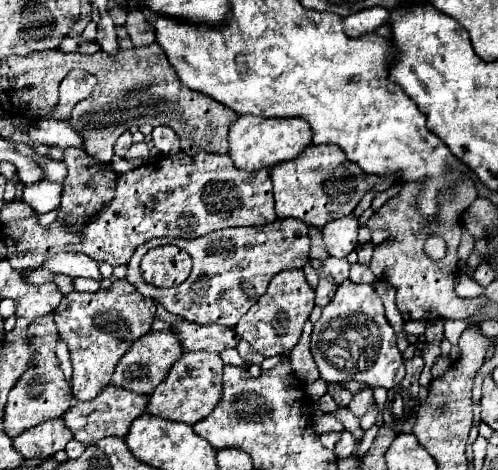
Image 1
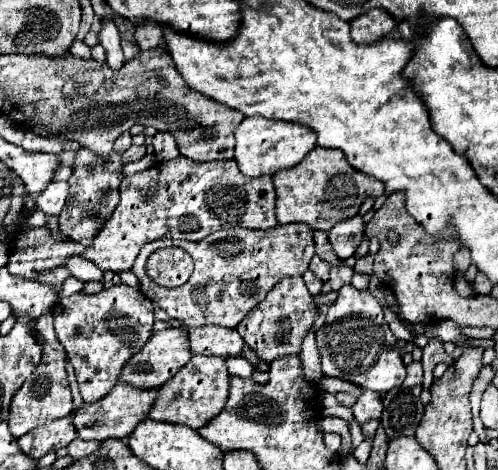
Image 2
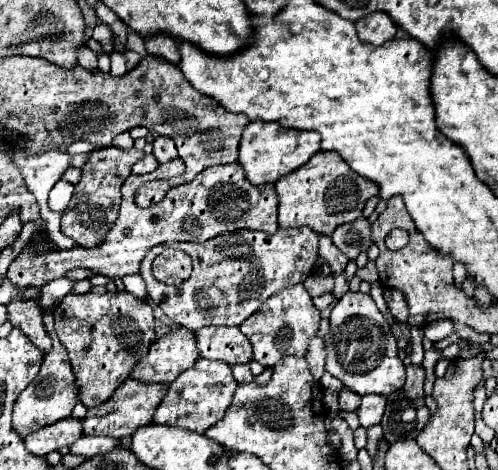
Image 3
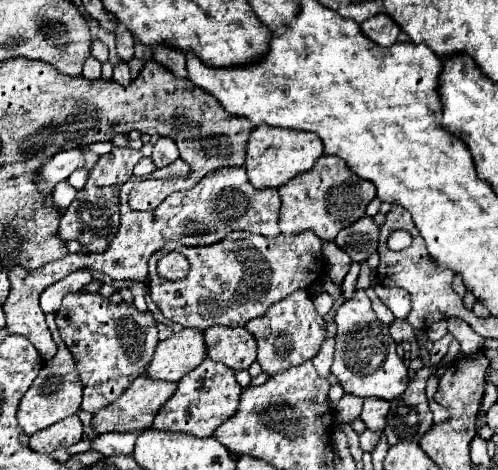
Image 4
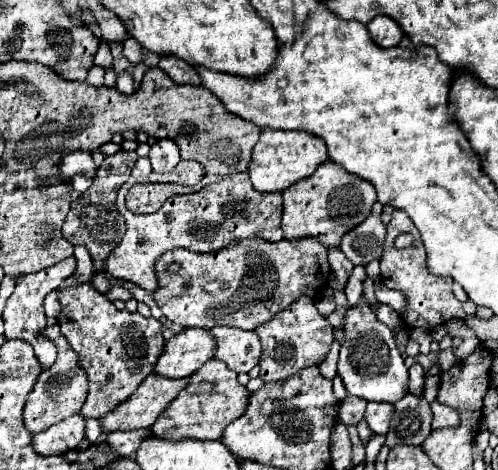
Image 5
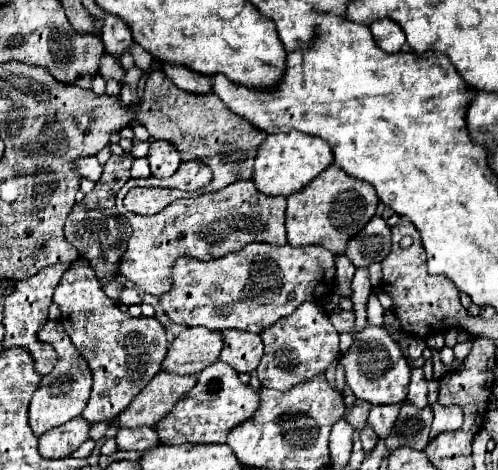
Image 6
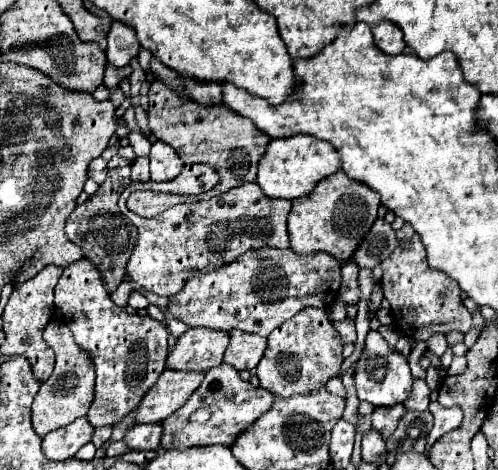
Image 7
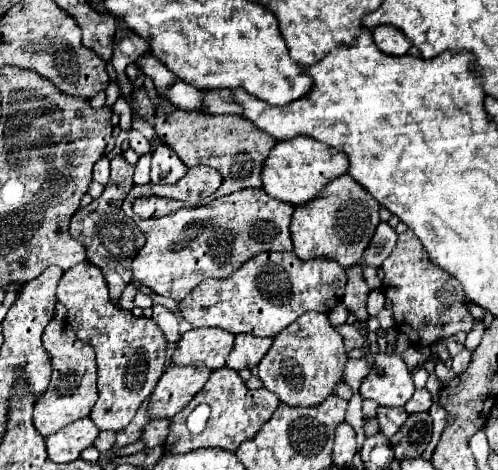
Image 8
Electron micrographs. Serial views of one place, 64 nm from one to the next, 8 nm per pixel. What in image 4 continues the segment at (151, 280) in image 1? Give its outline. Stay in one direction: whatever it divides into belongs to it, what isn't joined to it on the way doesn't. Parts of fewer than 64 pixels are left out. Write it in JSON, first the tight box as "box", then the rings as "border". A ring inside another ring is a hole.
{"box":[158,252,188,282],"border":[[[166,252],[158,262],[158,274],[166,282],[178,282],[188,276],[188,260],[180,252]]]}

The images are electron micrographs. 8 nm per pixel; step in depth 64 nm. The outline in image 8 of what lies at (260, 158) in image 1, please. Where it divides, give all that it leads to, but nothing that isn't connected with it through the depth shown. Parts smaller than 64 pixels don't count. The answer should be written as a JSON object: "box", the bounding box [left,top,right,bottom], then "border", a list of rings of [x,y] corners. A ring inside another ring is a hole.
{"box":[260,136,348,206],"border":[[[296,136],[292,140],[276,142],[268,158],[264,160],[260,178],[262,178],[262,188],[268,196],[298,206],[316,198],[320,188],[330,180],[338,178],[340,174],[344,174],[346,168],[348,168],[348,158],[344,156],[344,152],[324,142],[312,140],[308,136]]]}

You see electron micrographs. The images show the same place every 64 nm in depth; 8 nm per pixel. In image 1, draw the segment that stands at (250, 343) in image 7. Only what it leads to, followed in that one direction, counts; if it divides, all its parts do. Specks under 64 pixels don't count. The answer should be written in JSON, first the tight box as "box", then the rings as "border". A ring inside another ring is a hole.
{"box":[170,320,238,352],"border":[[[180,320],[170,326],[170,330],[180,338],[184,350],[208,350],[208,352],[222,352],[224,348],[236,346],[238,336],[234,328],[226,326],[200,326],[196,322]]]}

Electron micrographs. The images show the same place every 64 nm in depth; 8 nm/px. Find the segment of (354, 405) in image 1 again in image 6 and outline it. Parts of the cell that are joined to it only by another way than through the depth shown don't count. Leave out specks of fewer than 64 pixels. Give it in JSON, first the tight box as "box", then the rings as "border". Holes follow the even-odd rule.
{"box":[368,404,400,438],"border":[[[390,404],[390,406],[372,406],[368,414],[368,424],[374,428],[374,432],[380,438],[386,438],[392,430],[392,424],[398,416],[400,404]]]}

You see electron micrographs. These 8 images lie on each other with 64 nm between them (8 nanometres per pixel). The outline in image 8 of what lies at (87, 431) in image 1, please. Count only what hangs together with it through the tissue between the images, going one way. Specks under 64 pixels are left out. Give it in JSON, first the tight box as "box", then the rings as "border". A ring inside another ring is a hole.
{"box":[148,366,210,418],"border":[[[170,366],[150,396],[148,418],[172,418],[196,396],[196,392],[200,392],[210,372],[210,368]]]}

